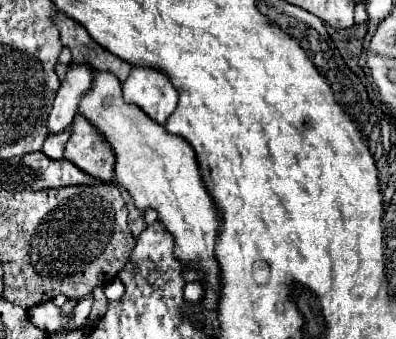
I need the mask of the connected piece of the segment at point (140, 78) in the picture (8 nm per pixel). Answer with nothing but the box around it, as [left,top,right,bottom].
[122,67,178,125]

